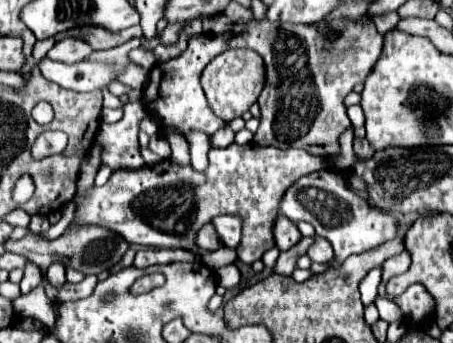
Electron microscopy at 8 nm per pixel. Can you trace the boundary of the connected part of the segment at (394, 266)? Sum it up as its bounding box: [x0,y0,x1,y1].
[378,250,410,298]

